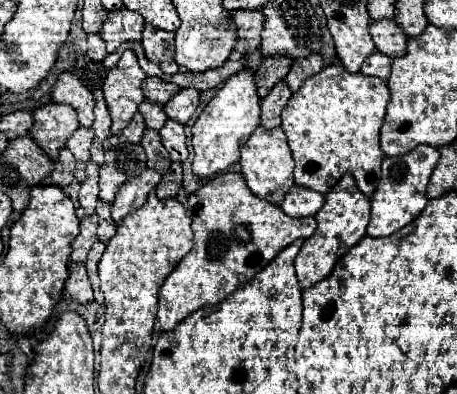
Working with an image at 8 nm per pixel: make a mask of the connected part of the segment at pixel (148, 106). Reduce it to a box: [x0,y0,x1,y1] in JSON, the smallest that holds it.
[140,101,168,131]

